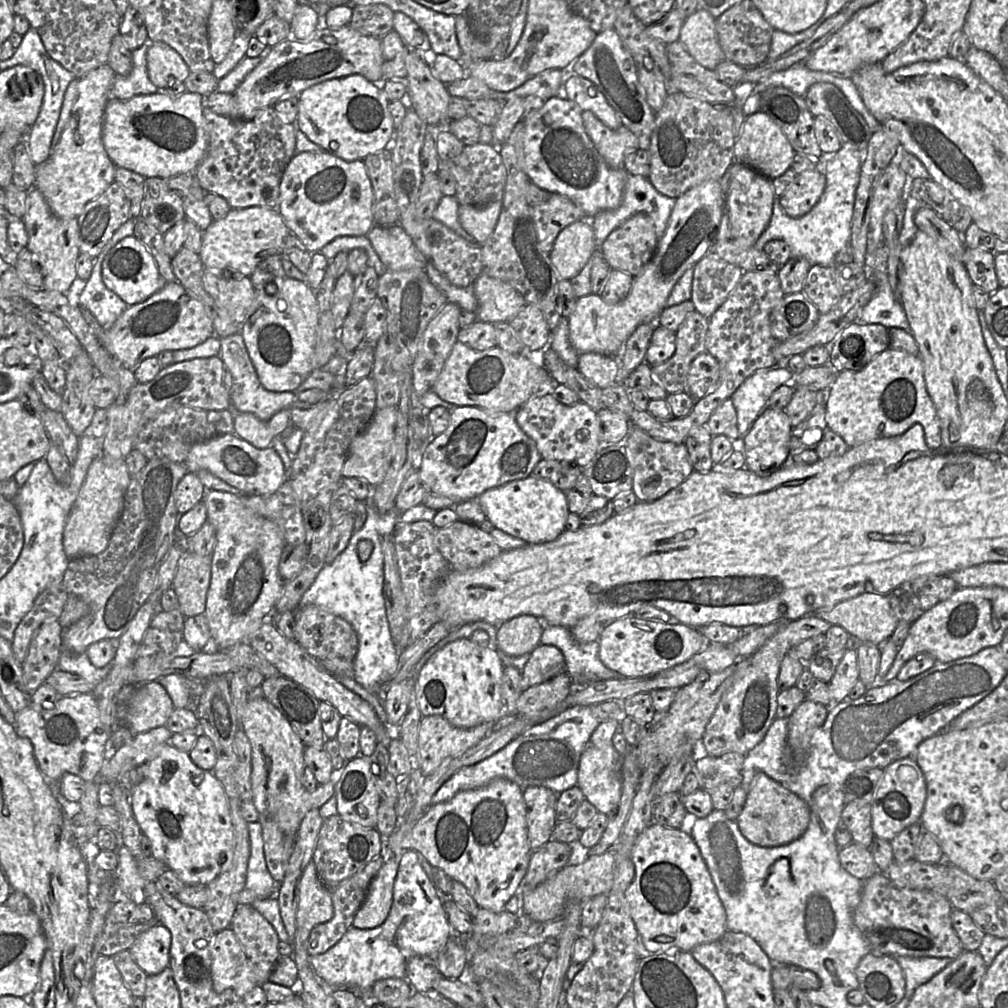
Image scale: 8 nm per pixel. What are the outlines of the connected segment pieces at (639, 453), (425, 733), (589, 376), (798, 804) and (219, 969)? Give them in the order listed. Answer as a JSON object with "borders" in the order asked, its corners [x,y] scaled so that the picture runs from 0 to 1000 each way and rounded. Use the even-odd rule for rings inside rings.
{"borders":[[[[626,422],[625,429],[617,439],[628,466],[627,486],[633,497],[647,498],[674,482],[688,467],[679,439],[673,440],[646,434]]],[[[438,709],[419,711],[414,743],[416,762],[422,769],[426,769],[439,756],[457,750],[489,724],[488,718],[455,722]]],[[[577,350],[573,353],[572,367],[587,381],[600,386],[613,379],[614,358],[608,353]]],[[[758,766],[749,768],[731,812],[733,822],[741,833],[756,840],[778,838],[796,829],[803,815],[804,802],[800,795]]],[[[229,921],[214,926],[209,951],[211,980],[215,985],[231,981],[241,990],[257,977],[251,959]]]]}

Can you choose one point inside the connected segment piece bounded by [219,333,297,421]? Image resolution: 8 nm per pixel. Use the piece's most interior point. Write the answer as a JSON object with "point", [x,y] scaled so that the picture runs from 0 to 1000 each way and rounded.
{"point":[246,392]}

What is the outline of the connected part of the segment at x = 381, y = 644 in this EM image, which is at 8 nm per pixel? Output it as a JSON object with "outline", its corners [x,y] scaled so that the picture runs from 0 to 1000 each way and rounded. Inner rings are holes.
{"outline":[[[370,488],[362,495],[365,513],[360,523],[350,528],[344,544],[327,560],[323,560],[312,578],[302,588],[297,602],[314,600],[346,617],[355,630],[356,643],[351,659],[351,674],[364,686],[376,689],[379,679],[394,663],[396,648],[390,637],[383,609],[381,582],[381,535],[390,535],[394,517],[410,519],[429,517],[434,509],[421,500],[411,502],[396,512],[393,502],[383,510],[377,510],[370,496]],[[359,536],[370,539],[371,545],[365,556],[359,558],[355,551],[355,540]]]}

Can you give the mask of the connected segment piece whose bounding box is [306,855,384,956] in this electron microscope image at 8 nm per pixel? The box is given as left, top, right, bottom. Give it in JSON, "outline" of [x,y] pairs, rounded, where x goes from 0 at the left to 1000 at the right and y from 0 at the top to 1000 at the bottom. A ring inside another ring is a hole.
{"outline":[[[377,848],[372,850],[356,865],[339,874],[328,884],[330,909],[309,923],[304,938],[308,948],[322,945],[350,919],[351,909],[360,897],[365,880],[380,855]]]}

